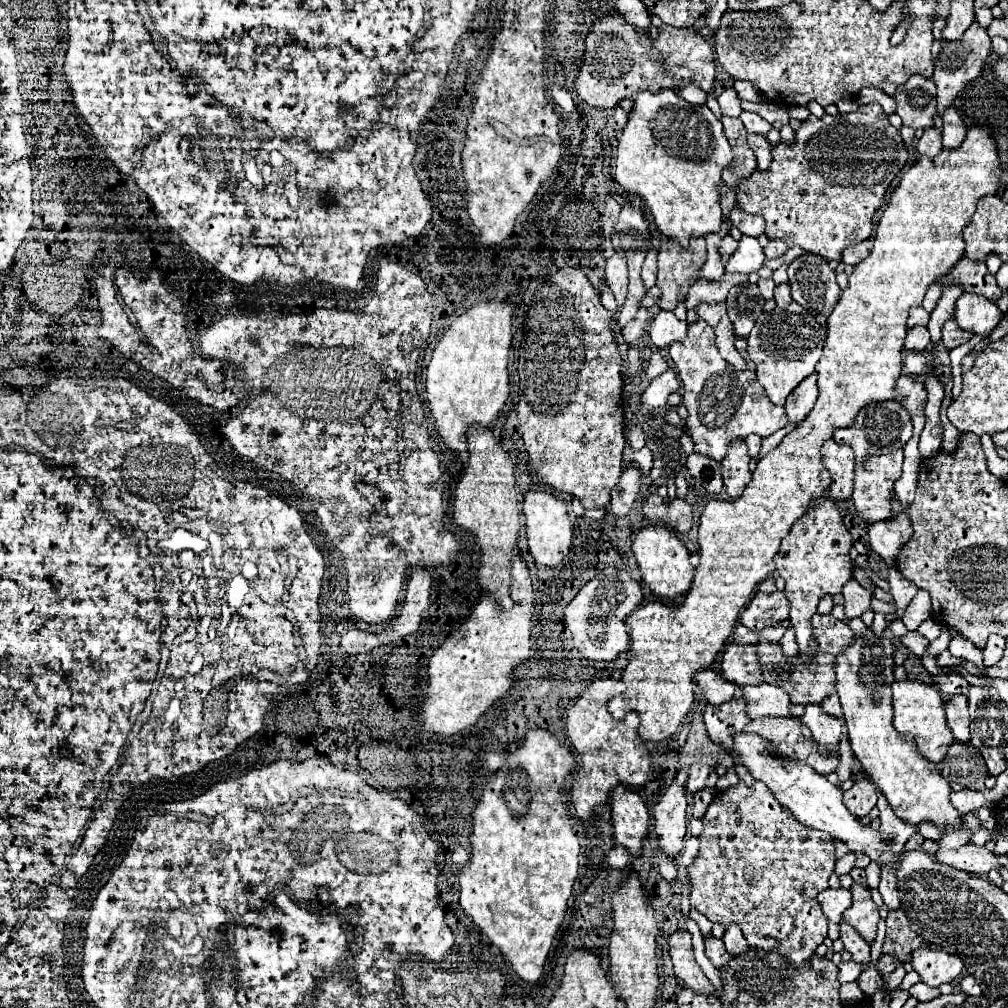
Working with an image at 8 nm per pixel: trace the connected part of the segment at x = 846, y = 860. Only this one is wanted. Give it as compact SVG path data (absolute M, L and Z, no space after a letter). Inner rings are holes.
M849 852L840 859L838 859L835 864L836 874L838 876L848 874L854 867L855 859L856 859L855 854L852 852Z

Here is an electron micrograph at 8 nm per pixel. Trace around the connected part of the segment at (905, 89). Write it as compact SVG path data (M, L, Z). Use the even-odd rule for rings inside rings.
M913 75L907 83L897 87L893 99L897 103L895 113L903 119L903 125L909 125L913 129L933 127L933 115L937 111L937 105L935 83L931 79Z

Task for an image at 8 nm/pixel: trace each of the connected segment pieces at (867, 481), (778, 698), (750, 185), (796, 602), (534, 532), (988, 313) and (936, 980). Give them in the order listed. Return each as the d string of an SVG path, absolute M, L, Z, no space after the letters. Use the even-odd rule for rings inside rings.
M903 451L889 455L869 455L863 465L855 467L853 503L869 523L891 519L891 489L901 475Z
M761 683L757 687L743 687L743 701L747 703L747 715L751 719L769 715L769 717L787 717L791 715L789 695L775 685Z
M877 103L861 105L857 111L845 115L825 113L823 119L809 115L795 131L791 145L781 141L773 147L773 161L767 171L755 171L737 183L737 205L765 219L765 235L769 239L781 239L787 247L801 247L827 261L841 261L841 251L847 245L861 243L873 235L873 215L885 203L889 187L905 165L907 149L901 133L889 123Z
M819 497L815 505L793 523L789 535L781 541L781 547L775 555L775 565L777 573L785 581L785 591L787 591L785 595L791 605L789 621L797 633L797 643L801 653L809 655L817 649L811 631L811 617L817 611L819 599L823 595L841 593L843 585L853 577L853 561L849 557L851 547L853 541L847 527L843 525L839 507L829 497Z
M529 491L525 493L522 503L523 513L527 517L527 537L529 537L529 553L533 553L535 563L557 567L565 559L571 545L571 521L567 515L565 501L553 493Z
M963 293L957 301L955 321L965 331L971 331L981 337L989 337L1001 319L1003 319L1003 313L999 311L999 307L983 299L981 295Z
M919 947L911 957L913 971L919 973L921 981L929 987L939 987L943 983L955 981L963 971L963 961L947 951L937 951L929 947Z

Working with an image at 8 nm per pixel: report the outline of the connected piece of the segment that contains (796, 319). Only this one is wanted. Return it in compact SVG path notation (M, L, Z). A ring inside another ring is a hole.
M791 301L787 307L775 307L771 313L763 311L755 321L747 343L749 343L749 357L755 361L757 381L763 385L765 393L769 395L771 403L785 405L787 395L815 369L819 363L823 345L827 337L827 317L803 309L799 303Z

